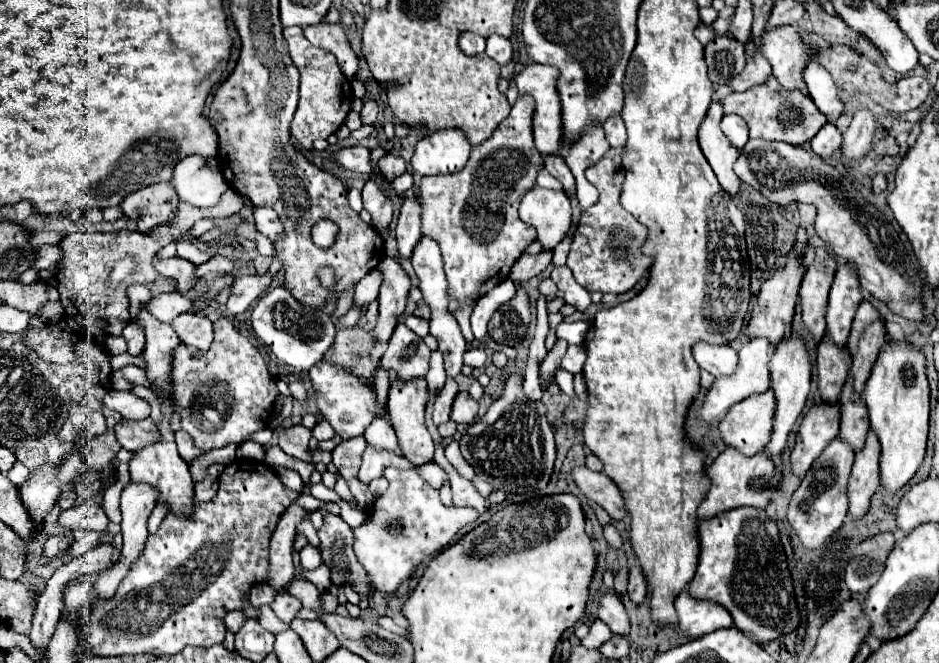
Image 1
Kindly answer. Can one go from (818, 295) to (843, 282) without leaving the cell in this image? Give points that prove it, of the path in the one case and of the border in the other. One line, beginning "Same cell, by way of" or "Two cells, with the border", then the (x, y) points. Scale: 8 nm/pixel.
Two cells, with the border (826, 336), (825, 317), (827, 312), (827, 303), (829, 300), (829, 291), (837, 268)

